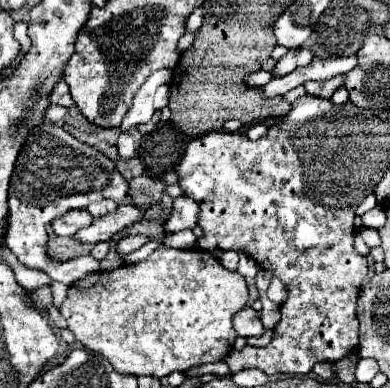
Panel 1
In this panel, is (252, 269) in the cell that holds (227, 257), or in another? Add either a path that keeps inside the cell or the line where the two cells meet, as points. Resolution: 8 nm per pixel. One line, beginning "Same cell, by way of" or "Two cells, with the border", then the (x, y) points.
Two cells, with the border (237, 271), (237, 265), (239, 264), (241, 253)

